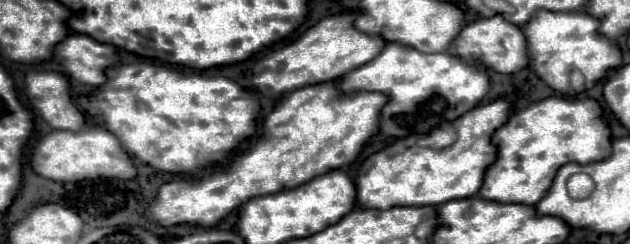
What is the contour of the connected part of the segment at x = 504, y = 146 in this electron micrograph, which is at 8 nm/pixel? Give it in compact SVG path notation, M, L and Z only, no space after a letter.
M547 97L509 117L493 137L497 159L487 167L479 197L495 203L519 201L537 205L553 185L555 173L565 163L591 163L609 157L611 133L601 119L601 107L595 99Z

